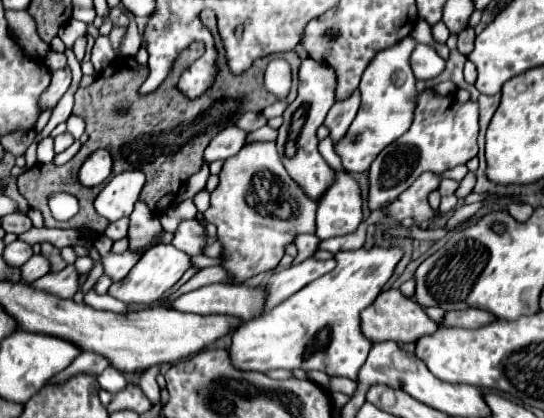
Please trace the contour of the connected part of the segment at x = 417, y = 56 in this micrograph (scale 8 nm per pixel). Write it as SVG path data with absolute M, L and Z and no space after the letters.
M417 45L411 53L411 67L417 81L427 81L435 79L445 69L445 61L437 55L433 47Z

